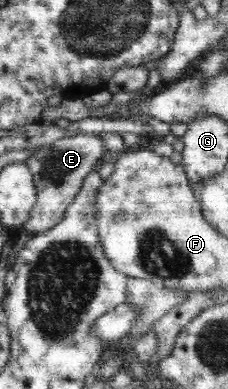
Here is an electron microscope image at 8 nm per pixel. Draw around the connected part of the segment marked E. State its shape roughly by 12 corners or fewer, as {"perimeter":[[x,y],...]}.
{"perimeter":[[79,132],[31,154],[37,193],[28,236],[64,218],[98,170],[100,133]]}

